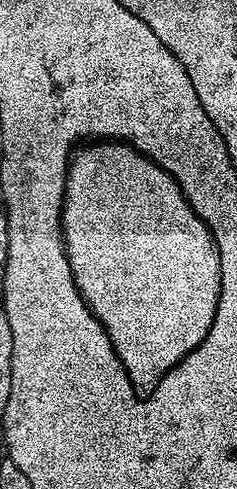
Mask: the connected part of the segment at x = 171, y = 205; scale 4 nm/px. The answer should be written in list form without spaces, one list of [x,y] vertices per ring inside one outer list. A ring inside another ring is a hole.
[[[96,140],[83,150],[77,149],[68,164],[68,179],[64,189],[64,209],[60,211],[60,228],[64,236],[64,250],[68,253],[70,272],[74,276],[74,284],[84,298],[85,304],[92,309],[92,315],[97,318],[104,330],[110,336],[114,352],[118,360],[128,370],[128,379],[132,381],[137,391],[152,390],[164,377],[169,377],[175,371],[176,365],[194,348],[202,344],[202,340],[210,332],[216,321],[218,296],[220,295],[220,257],[216,241],[208,230],[207,224],[196,217],[190,208],[186,196],[180,190],[171,174],[160,167],[157,162],[151,162],[146,155],[129,146],[127,142],[115,140]]]

